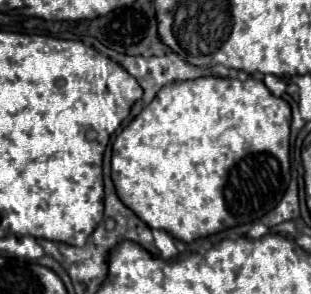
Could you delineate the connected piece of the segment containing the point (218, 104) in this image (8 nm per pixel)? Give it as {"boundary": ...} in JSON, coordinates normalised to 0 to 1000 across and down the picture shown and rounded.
{"boundary":[[[653,259],[627,272],[595,279],[556,279],[524,293],[505,327],[473,354],[447,395],[434,395],[370,469],[363,483],[363,619],[376,639],[376,660],[389,667],[395,694],[415,694],[479,776],[511,776],[588,823],[633,816],[646,803],[672,803],[691,789],[711,789],[723,776],[762,769],[762,762],[807,762],[846,741],[865,714],[878,714],[897,680],[910,673],[923,633],[929,633],[929,415],[936,415],[936,361],[910,340],[878,327],[846,272],[794,265],[794,272],[730,272],[730,265],[691,265],[691,259]]]}

